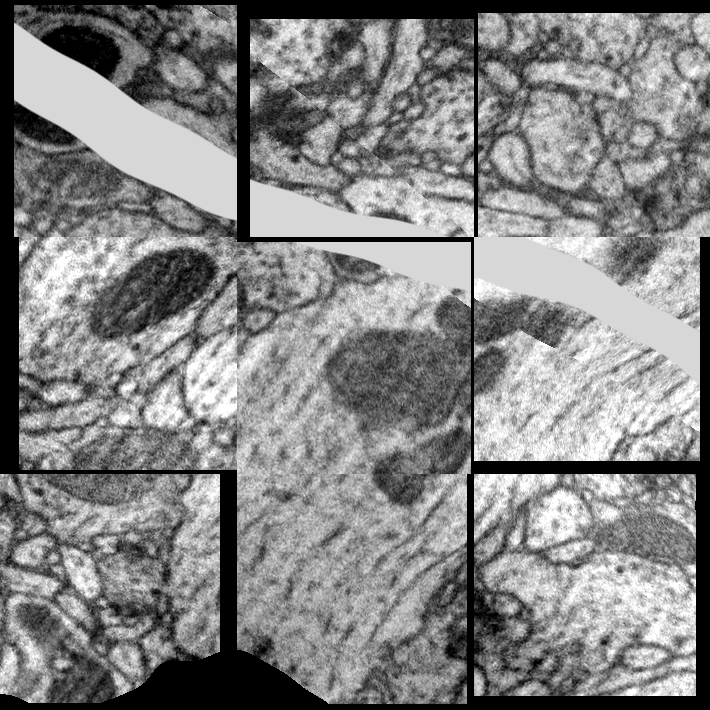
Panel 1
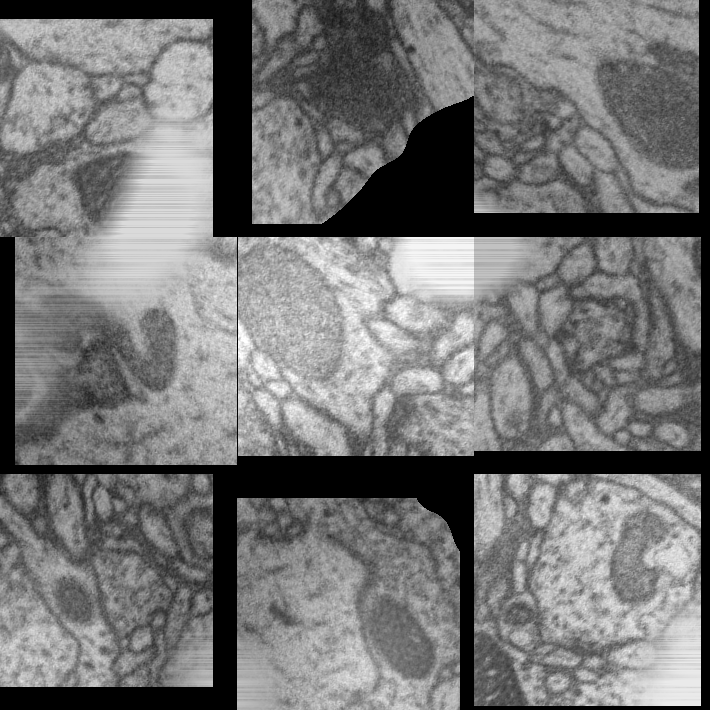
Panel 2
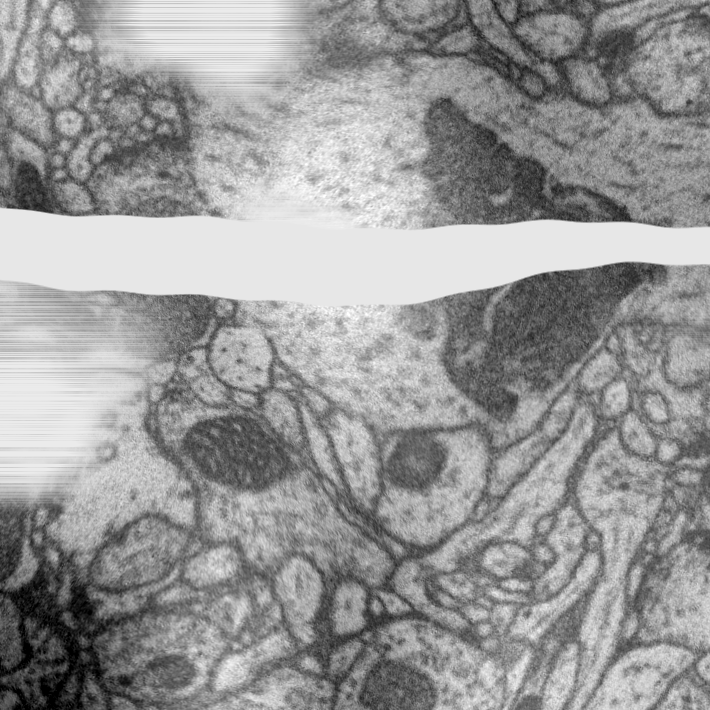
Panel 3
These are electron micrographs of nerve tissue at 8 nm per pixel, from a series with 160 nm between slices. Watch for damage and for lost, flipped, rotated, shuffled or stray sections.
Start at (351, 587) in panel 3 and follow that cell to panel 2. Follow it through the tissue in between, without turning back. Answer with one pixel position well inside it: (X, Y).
(21, 485)

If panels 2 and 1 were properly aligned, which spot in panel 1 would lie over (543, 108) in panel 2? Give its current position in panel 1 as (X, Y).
(653, 227)

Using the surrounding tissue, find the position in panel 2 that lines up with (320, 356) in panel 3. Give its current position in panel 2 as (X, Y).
(110, 42)

